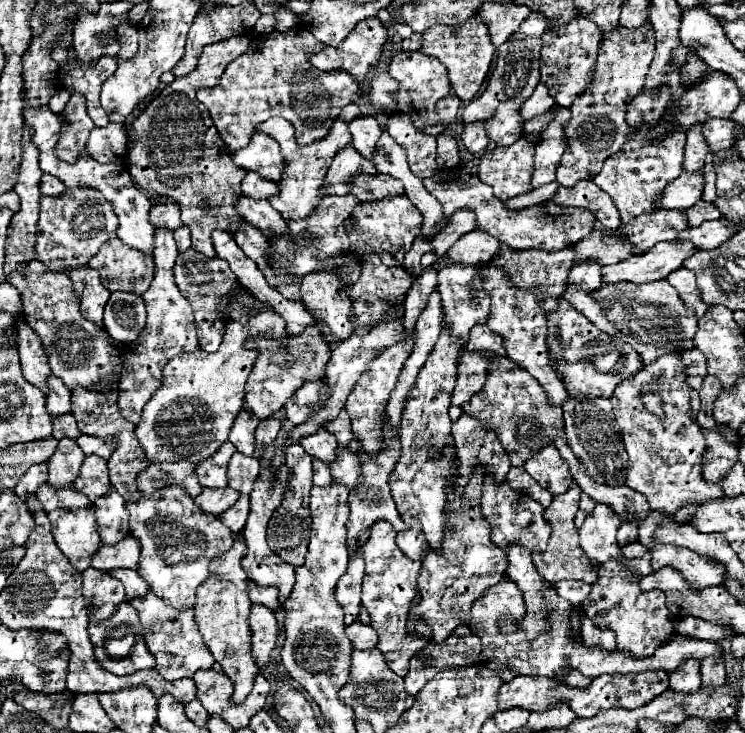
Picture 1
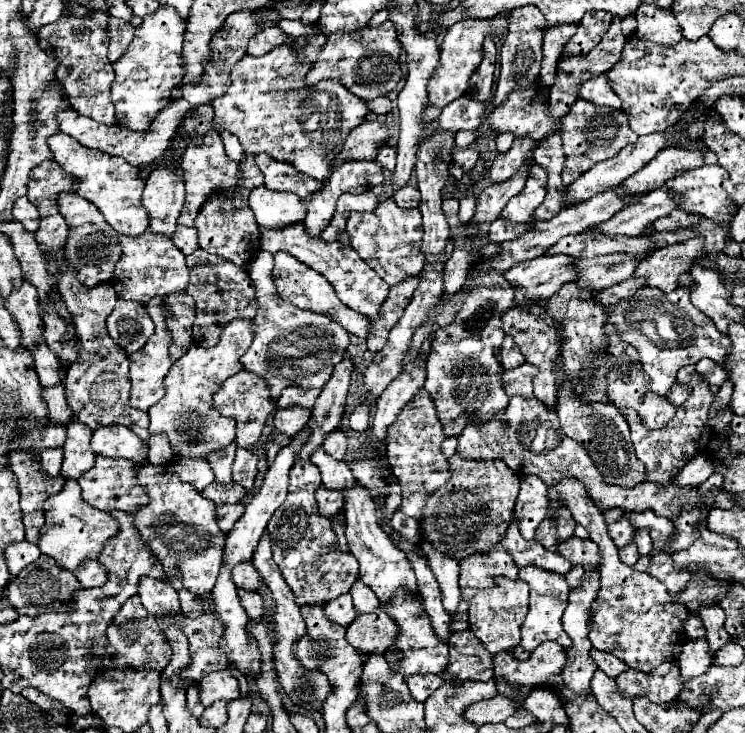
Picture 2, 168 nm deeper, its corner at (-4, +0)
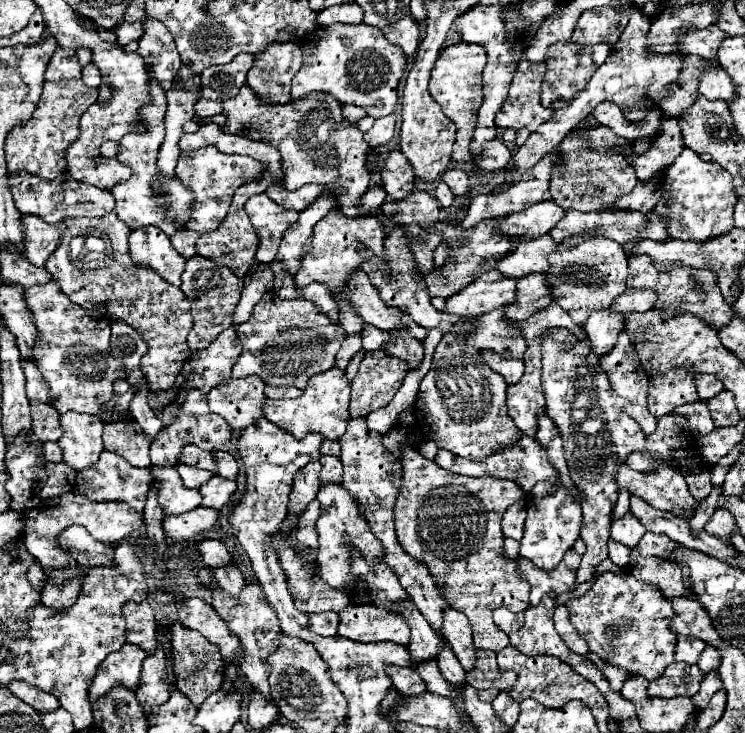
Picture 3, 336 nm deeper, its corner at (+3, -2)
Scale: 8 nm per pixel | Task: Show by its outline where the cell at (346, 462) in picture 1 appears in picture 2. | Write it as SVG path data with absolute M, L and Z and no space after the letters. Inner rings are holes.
M360 483L350 487L350 491L344 491L344 515L346 515L348 547L350 547L350 553L360 563L362 583L372 587L372 591L376 593L376 597L382 603L386 603L396 589L408 589L408 591L416 593L418 587L416 587L414 571L406 559L406 553L400 551L386 535L386 531L378 519L378 509L376 509L368 489L362 487Z

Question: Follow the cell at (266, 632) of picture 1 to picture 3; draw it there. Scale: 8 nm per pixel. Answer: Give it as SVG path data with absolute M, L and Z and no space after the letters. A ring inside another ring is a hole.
M235 563L213 569L213 575L217 579L217 585L233 597L237 597L241 593L241 589L245 587L245 579L243 579L243 575L241 575L241 571L237 569Z

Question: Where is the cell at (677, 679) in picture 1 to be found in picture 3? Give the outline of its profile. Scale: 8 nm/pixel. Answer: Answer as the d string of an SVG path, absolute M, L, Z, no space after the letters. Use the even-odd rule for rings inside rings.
M677 637L677 651L675 661L683 663L697 663L701 651L705 649L705 643L695 637Z

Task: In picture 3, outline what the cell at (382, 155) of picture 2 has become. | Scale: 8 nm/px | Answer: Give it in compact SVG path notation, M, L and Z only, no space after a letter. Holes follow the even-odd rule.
M399 151L389 153L387 163L381 169L381 179L383 189L393 201L401 201L415 191L415 173L407 157L403 157L403 153Z

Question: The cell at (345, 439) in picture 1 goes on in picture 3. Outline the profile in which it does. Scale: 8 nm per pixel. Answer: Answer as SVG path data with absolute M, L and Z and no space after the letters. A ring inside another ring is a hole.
M323 455L321 459L321 465L323 465L323 471L321 471L321 485L327 485L327 483L341 483L341 461L337 457L331 457L331 455Z

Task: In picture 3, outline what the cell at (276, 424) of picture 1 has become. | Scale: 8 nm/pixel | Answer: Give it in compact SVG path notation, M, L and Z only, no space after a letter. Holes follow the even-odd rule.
M329 369L325 373L317 373L309 379L303 395L297 399L267 399L263 403L263 415L275 423L279 429L291 433L293 437L303 439L307 433L319 433L325 439L337 441L349 423L349 381L345 377L345 369Z

